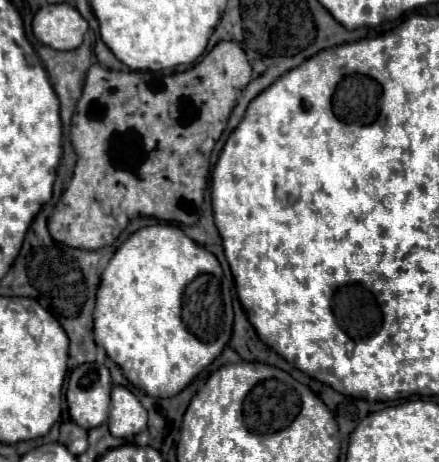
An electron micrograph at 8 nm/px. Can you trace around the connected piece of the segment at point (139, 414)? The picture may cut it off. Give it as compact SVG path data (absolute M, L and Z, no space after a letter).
M124 386L112 388L112 402L110 402L110 434L116 438L130 438L146 430L146 410L140 400Z

